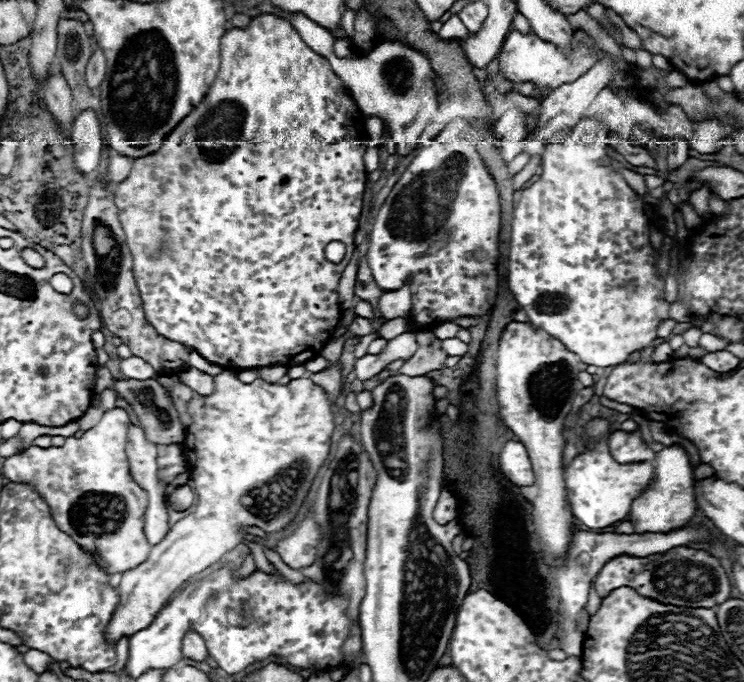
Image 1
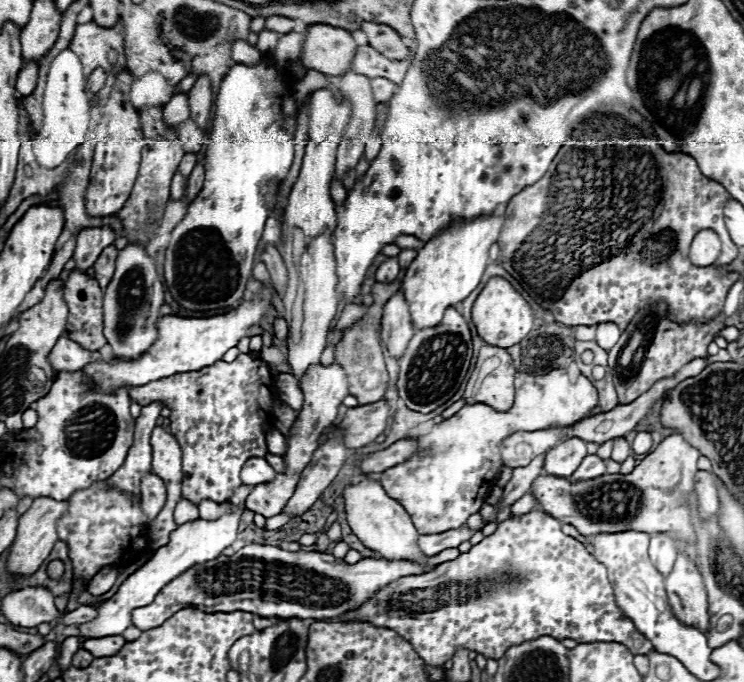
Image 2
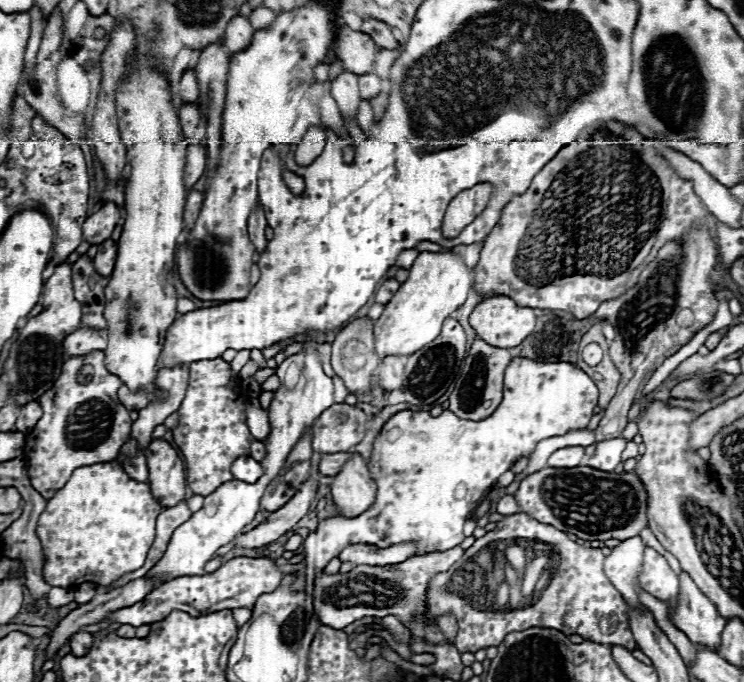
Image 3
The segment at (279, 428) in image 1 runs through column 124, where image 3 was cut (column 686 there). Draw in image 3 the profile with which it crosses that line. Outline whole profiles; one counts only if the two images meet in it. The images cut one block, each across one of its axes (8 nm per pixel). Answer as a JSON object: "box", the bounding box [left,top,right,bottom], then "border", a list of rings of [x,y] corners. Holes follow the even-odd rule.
{"box":[672,572,726,650],"border":[[[686,572],[680,574],[680,592],[672,610],[672,622],[690,638],[690,642],[712,650],[720,646],[720,634],[726,626],[726,620],[718,616],[716,606],[698,590]]]}

